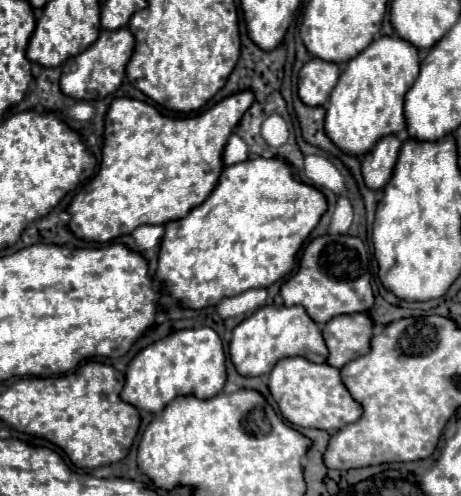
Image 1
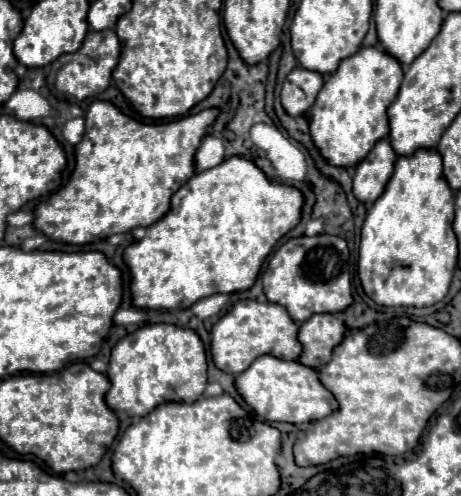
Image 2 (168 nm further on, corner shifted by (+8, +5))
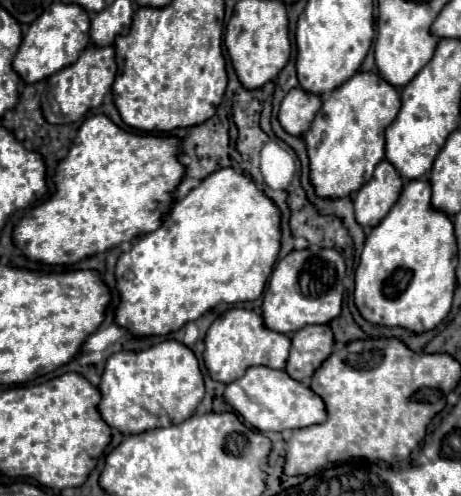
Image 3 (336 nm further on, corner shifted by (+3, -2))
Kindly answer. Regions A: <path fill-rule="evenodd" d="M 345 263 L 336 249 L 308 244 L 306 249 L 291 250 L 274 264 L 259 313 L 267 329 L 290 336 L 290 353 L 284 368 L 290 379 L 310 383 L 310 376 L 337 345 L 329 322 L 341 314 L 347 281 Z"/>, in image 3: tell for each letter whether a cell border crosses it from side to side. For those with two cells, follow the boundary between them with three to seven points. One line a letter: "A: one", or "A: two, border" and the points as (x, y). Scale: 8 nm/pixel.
A: two, border (328, 324), (307, 324), (295, 330), (290, 336)

